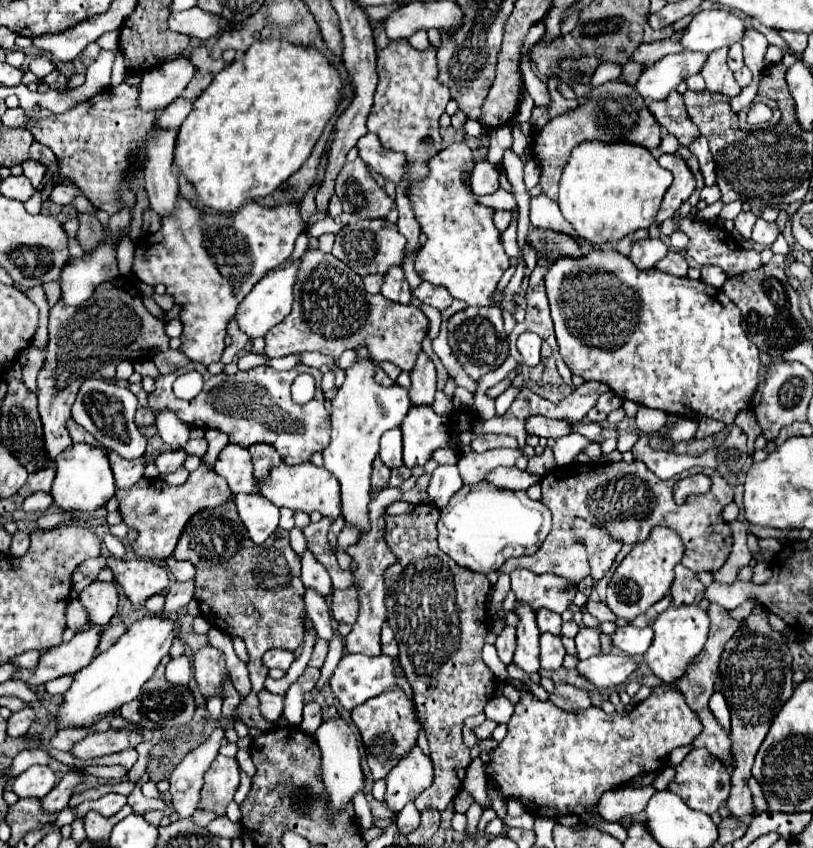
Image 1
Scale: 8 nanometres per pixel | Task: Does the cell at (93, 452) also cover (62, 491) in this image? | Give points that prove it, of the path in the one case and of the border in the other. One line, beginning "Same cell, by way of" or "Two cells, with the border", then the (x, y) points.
Same cell, by way of (84, 475)

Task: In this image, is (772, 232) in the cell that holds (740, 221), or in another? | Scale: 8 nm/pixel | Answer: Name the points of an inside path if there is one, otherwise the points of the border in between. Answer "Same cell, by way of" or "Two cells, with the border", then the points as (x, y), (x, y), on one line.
Two cells, with the border (751, 240), (753, 227), (755, 226), (755, 223), (758, 221), (759, 218)

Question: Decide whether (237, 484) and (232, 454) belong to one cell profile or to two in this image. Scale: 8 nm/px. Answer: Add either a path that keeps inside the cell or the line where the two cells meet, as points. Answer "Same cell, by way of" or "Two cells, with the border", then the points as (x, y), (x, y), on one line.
Same cell, by way of (238, 469)

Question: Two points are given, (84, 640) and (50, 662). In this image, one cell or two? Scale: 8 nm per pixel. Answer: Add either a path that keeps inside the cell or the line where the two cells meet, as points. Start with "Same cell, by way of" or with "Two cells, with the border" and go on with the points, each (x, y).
Same cell, by way of (66, 653)

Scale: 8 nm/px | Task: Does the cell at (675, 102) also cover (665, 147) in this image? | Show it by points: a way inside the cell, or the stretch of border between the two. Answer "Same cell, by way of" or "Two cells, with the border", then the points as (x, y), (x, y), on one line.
Two cells, with the border (662, 128), (665, 128), (669, 133), (675, 135), (675, 137), (677, 137), (677, 139), (679, 140), (680, 146)

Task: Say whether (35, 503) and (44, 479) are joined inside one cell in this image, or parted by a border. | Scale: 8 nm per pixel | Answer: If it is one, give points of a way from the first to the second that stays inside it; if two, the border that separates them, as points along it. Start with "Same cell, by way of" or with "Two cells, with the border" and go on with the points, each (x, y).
Two cells, with the border (25, 499), (27, 497), (30, 497), (31, 495), (37, 494), (38, 492), (42, 492), (42, 494), (50, 494)

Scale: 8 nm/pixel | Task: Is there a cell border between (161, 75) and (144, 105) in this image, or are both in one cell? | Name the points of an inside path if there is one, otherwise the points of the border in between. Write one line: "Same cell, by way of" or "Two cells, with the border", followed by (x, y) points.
Same cell, by way of (158, 90)

